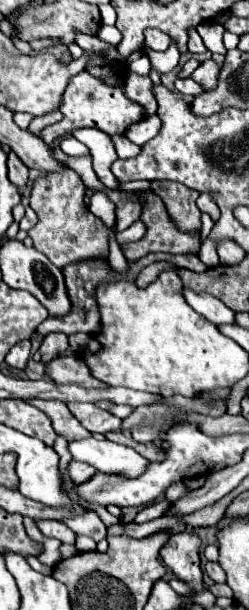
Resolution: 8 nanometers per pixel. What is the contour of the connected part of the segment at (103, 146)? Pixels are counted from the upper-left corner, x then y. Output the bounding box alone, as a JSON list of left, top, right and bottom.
[73,129,119,191]

